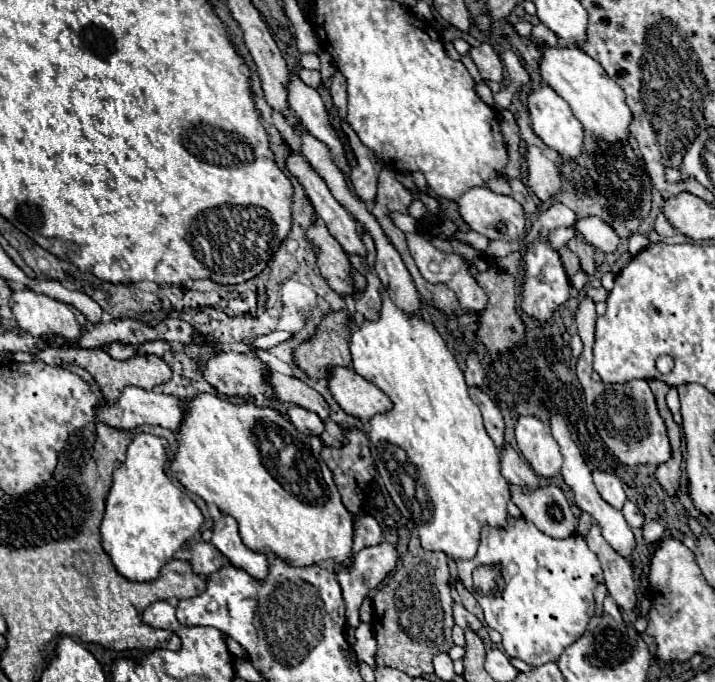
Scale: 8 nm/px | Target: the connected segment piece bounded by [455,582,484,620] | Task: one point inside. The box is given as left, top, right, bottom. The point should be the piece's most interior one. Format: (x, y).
(468, 601)

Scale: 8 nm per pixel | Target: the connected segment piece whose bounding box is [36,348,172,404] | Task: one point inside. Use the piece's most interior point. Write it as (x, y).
(143, 371)

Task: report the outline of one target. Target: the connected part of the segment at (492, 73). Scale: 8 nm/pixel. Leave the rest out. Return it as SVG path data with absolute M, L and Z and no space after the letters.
M488 42L480 44L478 48L470 48L468 56L474 60L484 80L494 80L494 82L502 80L502 60Z

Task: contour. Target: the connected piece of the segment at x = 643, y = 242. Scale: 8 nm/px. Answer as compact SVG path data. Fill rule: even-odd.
M635 233L630 236L628 240L628 251L631 256L636 256L642 250L646 249L650 245L650 241L647 236Z

